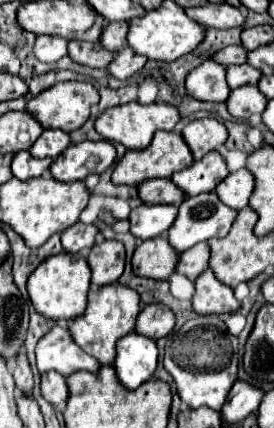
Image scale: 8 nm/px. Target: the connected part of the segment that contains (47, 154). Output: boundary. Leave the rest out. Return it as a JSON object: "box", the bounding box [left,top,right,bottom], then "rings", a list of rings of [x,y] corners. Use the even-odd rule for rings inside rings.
{"box":[29,130,71,158],"rings":[[[45,130],[31,146],[29,152],[35,158],[57,158],[69,144],[71,144],[71,138],[63,130]]]}

